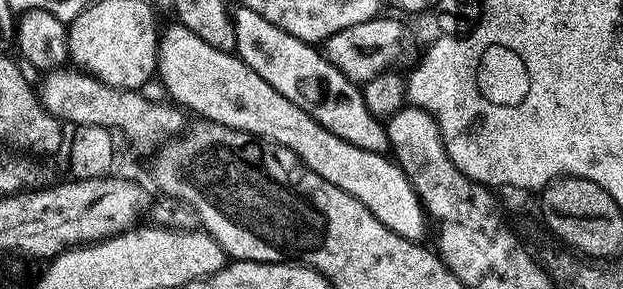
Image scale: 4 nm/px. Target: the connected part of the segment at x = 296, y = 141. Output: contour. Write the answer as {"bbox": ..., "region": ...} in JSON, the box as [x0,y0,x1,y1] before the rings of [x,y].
{"bbox":[158,24,426,242],"region":[[[179,24],[171,25],[165,30],[163,27],[158,38],[158,78],[164,81],[169,96],[173,98],[171,101],[177,107],[201,119],[216,122],[217,125],[224,126],[228,130],[240,130],[243,134],[251,134],[257,140],[276,142],[279,146],[285,146],[297,154],[315,174],[322,176],[322,180],[354,196],[354,200],[364,205],[386,229],[401,234],[411,242],[420,242],[423,239],[424,226],[426,227],[424,207],[421,206],[420,198],[414,192],[414,188],[408,183],[408,177],[401,172],[400,167],[391,157],[364,150],[362,147],[356,147],[346,140],[339,139],[333,132],[327,131],[322,124],[316,123],[297,104],[291,103],[286,96],[282,96],[281,92],[276,92],[235,53],[226,54],[221,50],[210,48],[210,44],[194,36],[190,28]]]}

